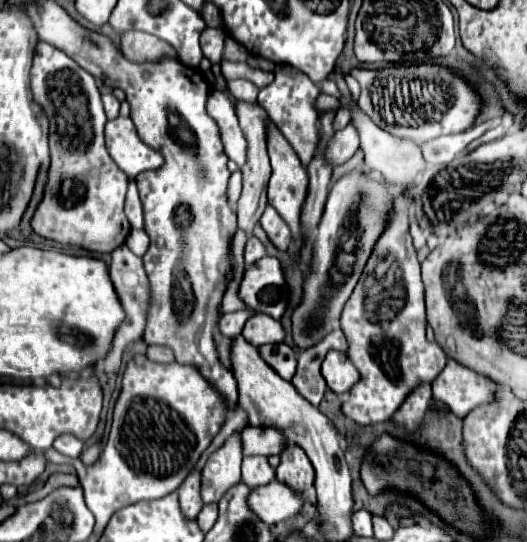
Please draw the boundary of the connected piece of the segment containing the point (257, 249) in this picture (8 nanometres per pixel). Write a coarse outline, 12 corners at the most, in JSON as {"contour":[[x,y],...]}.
{"contour":[[257,238],[245,244],[245,266],[265,256],[265,248]]}

